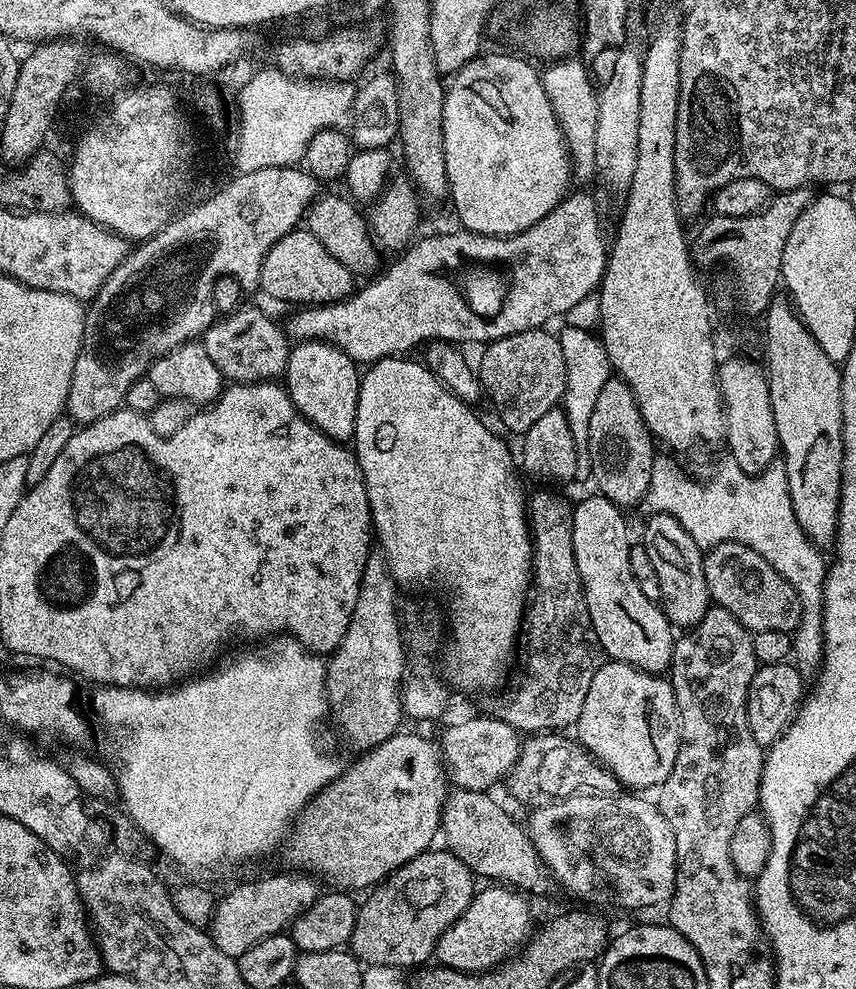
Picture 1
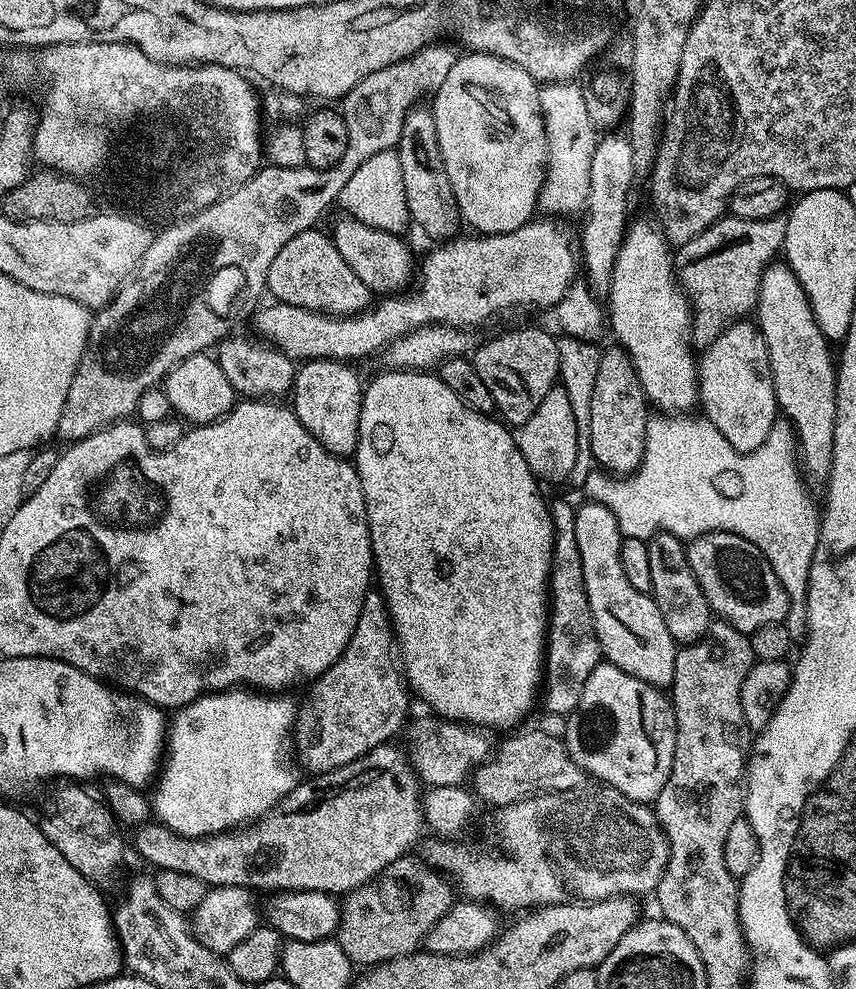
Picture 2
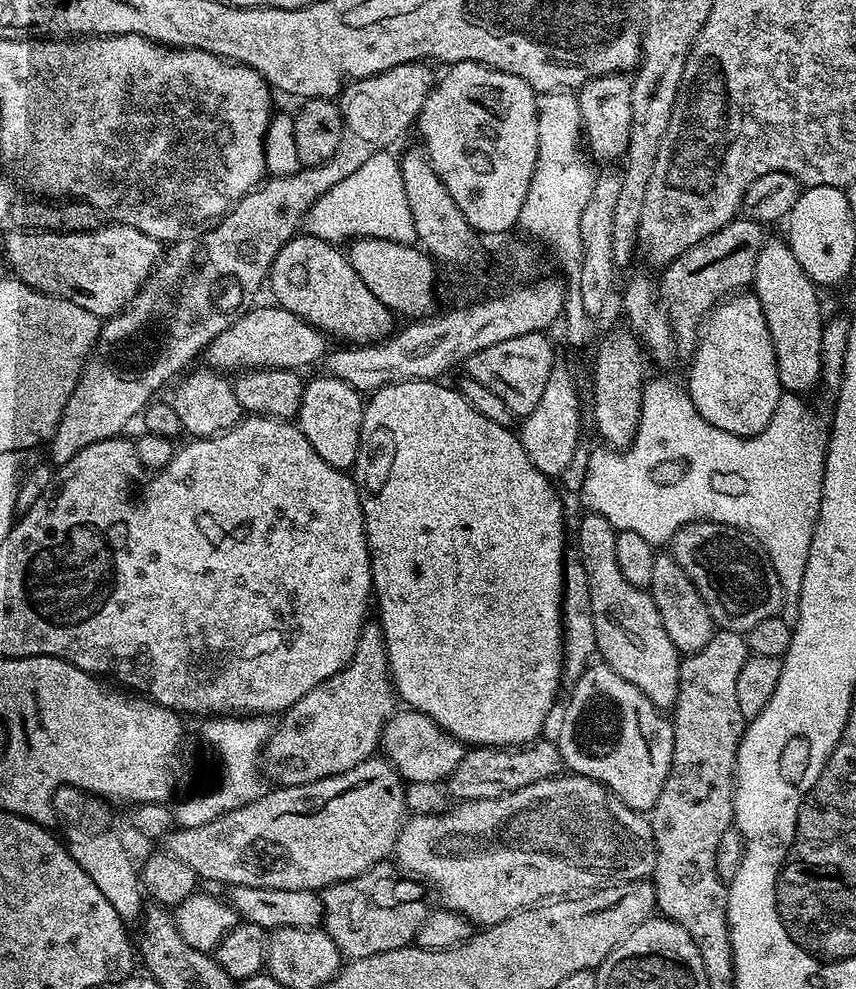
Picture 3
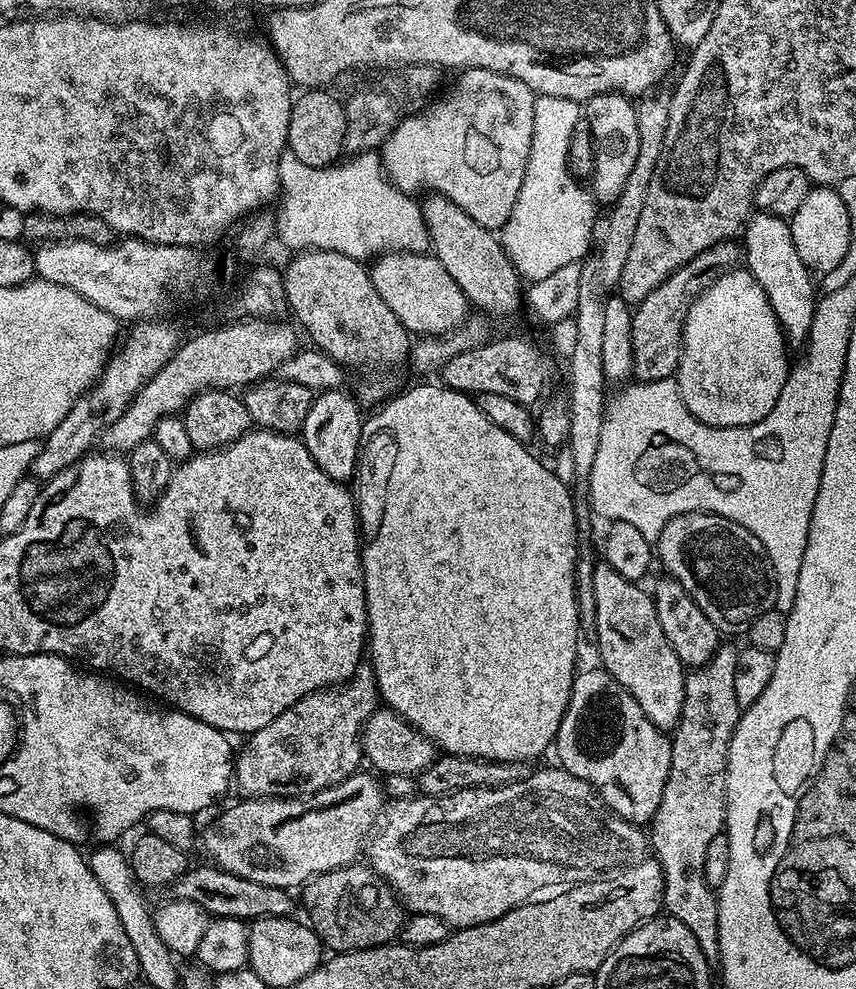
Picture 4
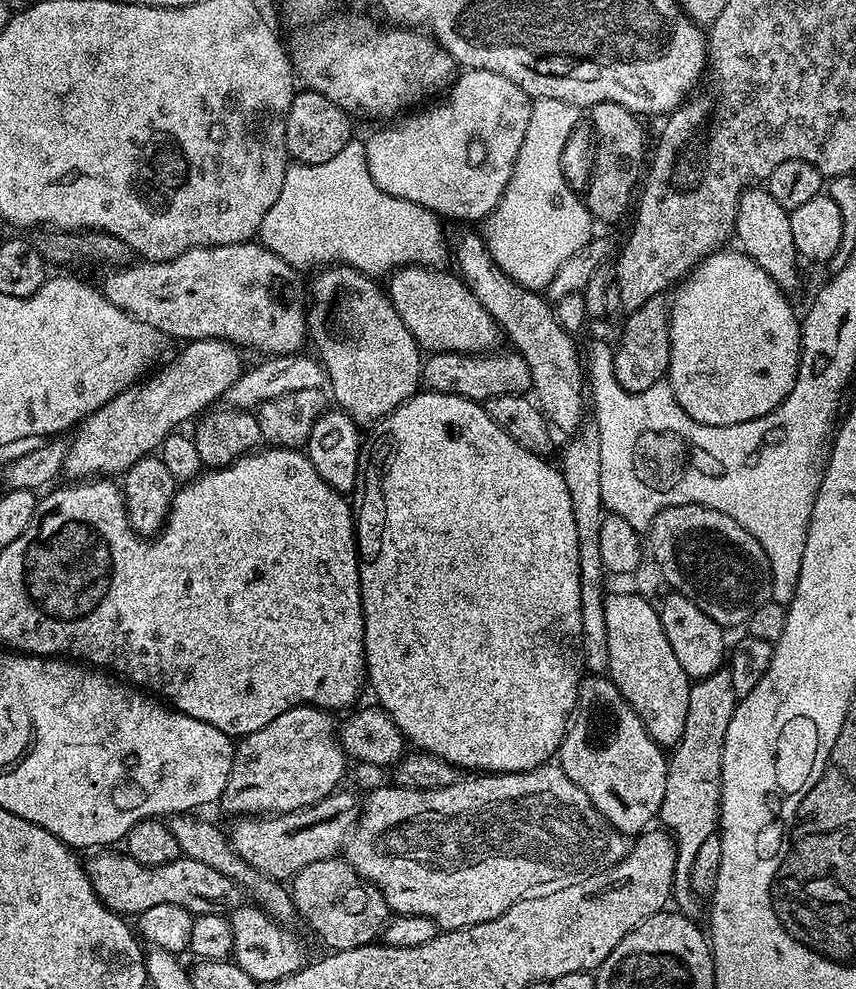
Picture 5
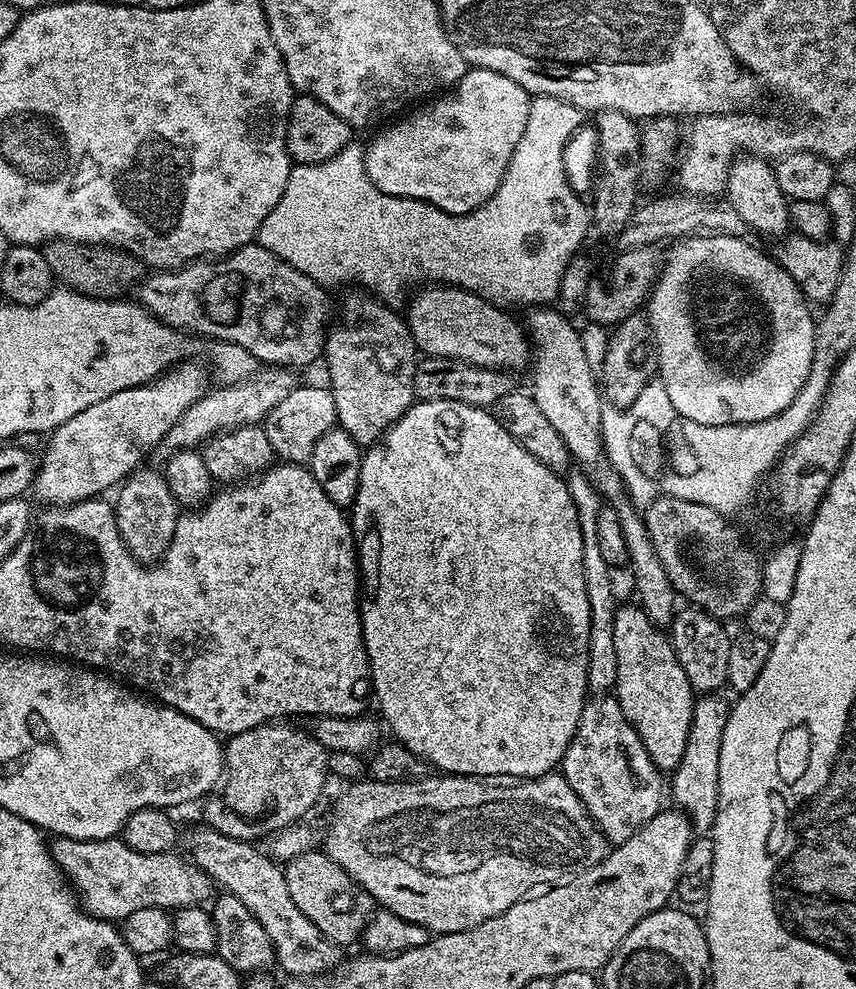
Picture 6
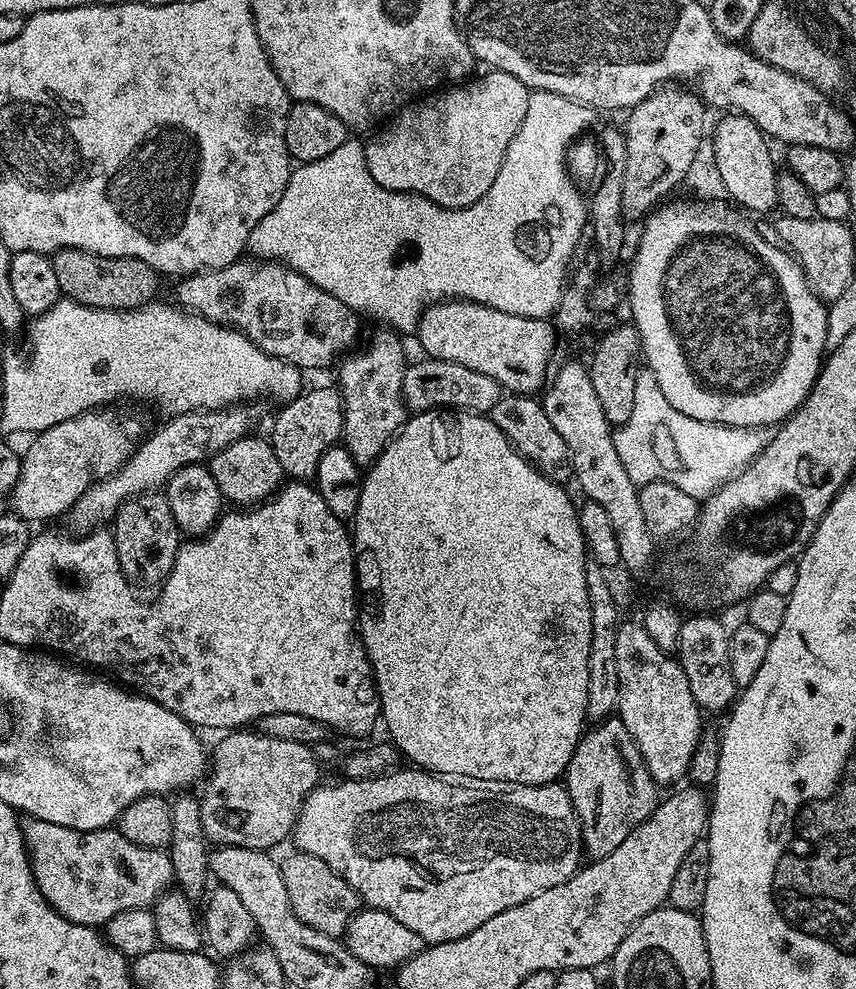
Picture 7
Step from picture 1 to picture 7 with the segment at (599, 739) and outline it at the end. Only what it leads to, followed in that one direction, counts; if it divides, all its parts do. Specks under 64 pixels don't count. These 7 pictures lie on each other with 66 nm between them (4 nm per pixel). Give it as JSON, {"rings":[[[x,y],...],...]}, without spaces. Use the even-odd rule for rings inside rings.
{"rings":[[[609,718],[589,727],[581,736],[576,753],[570,758],[566,773],[566,787],[574,810],[580,819],[582,848],[589,857],[599,858],[618,850],[628,835],[638,827],[656,809],[658,803],[658,785],[652,780],[650,770],[634,742],[619,718]]]}

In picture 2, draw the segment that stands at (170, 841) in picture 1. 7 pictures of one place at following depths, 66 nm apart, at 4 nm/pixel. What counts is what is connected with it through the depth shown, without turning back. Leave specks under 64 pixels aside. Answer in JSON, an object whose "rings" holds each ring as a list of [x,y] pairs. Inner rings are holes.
{"rings":[[[247,687],[230,688],[227,692],[209,692],[207,696],[200,696],[194,702],[184,705],[183,708],[175,709],[173,718],[166,728],[166,755],[162,760],[162,767],[158,772],[158,779],[155,781],[156,793],[150,796],[150,808],[155,819],[168,827],[179,836],[184,837],[210,837],[216,833],[227,832],[237,829],[243,825],[251,824],[253,820],[259,820],[266,815],[279,800],[290,790],[294,790],[298,783],[297,765],[294,763],[293,753],[290,751],[290,737],[296,723],[298,711],[297,701],[292,701],[288,694],[265,694],[260,690],[249,690]]]}

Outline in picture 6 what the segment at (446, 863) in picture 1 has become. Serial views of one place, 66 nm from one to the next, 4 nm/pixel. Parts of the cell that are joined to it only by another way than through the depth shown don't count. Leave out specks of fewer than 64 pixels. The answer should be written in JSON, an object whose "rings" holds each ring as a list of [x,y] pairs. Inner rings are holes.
{"rings":[[[313,850],[306,854],[295,856],[294,859],[287,861],[283,865],[286,887],[290,890],[290,898],[294,898],[294,906],[326,934],[335,944],[347,946],[361,939],[365,928],[377,911],[376,899],[369,894],[365,888],[359,888],[323,850]]]}

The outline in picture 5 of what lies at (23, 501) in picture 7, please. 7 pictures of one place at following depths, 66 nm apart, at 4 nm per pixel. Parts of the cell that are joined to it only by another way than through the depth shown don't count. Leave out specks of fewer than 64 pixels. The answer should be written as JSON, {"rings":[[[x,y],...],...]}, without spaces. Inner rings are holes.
{"rings":[[[194,340],[185,343],[181,348],[184,349],[173,360],[166,361],[156,373],[153,371],[151,375],[133,384],[131,388],[119,392],[98,411],[84,417],[82,425],[76,432],[78,436],[74,442],[68,444],[68,453],[62,471],[65,477],[68,475],[68,478],[76,482],[89,478],[119,477],[127,472],[130,466],[134,466],[134,462],[138,462],[144,456],[153,455],[171,432],[184,426],[180,424],[186,423],[187,420],[195,421],[201,413],[211,409],[219,401],[216,399],[219,396],[221,399],[228,393],[230,386],[234,386],[234,382],[246,368],[246,363],[240,357],[241,349],[228,340]]]}

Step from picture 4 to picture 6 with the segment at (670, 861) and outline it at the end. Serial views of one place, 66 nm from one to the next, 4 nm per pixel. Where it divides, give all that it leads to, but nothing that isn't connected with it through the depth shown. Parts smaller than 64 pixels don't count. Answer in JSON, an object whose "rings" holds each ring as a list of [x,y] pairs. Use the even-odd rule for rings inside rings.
{"rings":[[[704,694],[697,699],[692,717],[690,718],[690,738],[686,738],[686,750],[682,753],[682,762],[670,774],[670,800],[673,800],[675,807],[683,812],[692,823],[697,833],[704,834],[711,829],[716,821],[718,810],[718,762],[722,758],[722,734],[726,734],[726,722],[730,711],[729,701],[723,700],[720,694]]]}

